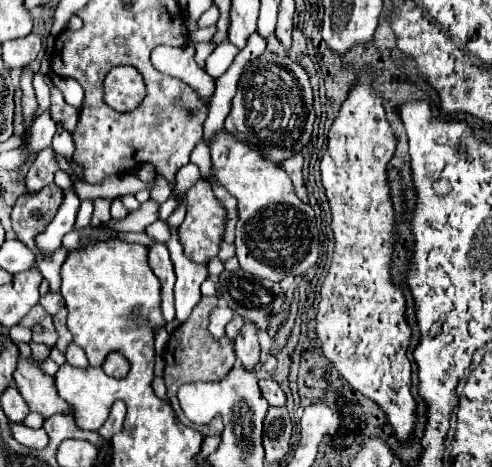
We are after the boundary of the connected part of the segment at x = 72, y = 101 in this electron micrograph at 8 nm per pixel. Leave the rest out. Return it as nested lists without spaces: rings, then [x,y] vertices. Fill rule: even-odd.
[[[50,72],[50,80],[52,80],[52,84],[64,94],[64,100],[66,100],[70,106],[74,106],[76,110],[82,108],[82,104],[84,104],[84,90],[82,90],[82,86],[80,86],[78,80],[74,80],[74,78],[64,78],[64,76],[58,76],[58,74],[54,74],[54,72]]]

